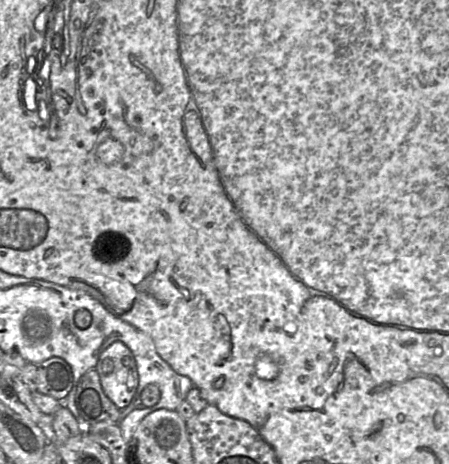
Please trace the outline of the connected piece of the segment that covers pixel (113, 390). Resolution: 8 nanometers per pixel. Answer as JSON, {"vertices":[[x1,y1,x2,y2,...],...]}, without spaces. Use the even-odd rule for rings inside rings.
{"vertices":[[122,342,109,345,99,356,95,367,106,396,120,410,128,406,136,394,138,372,130,349]]}

